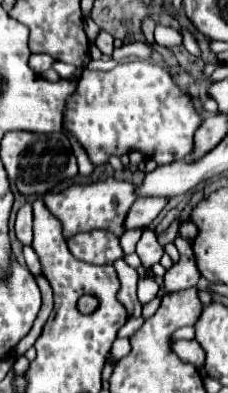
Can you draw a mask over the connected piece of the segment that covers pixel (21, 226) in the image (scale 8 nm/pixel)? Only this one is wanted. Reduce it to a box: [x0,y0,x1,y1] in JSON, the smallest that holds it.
[16,202,33,244]

